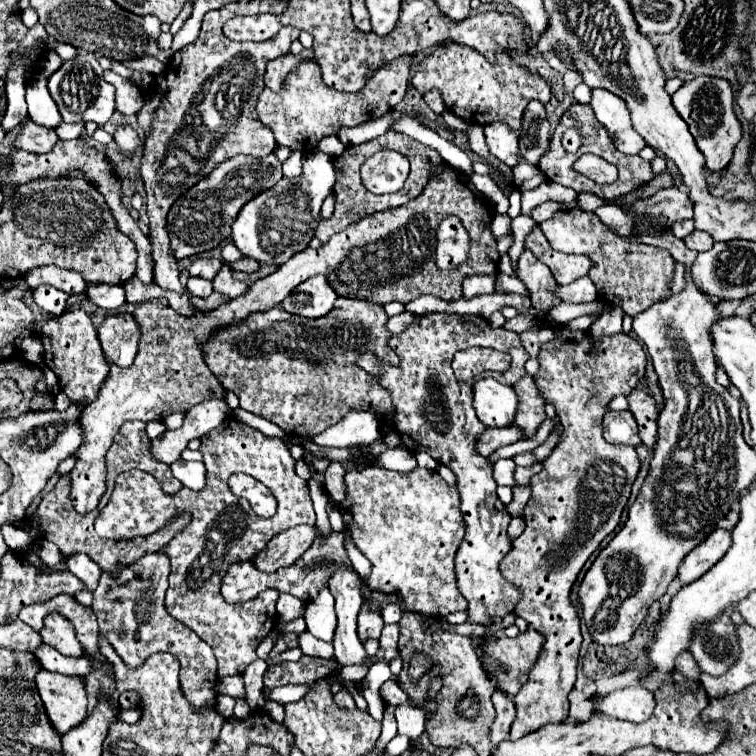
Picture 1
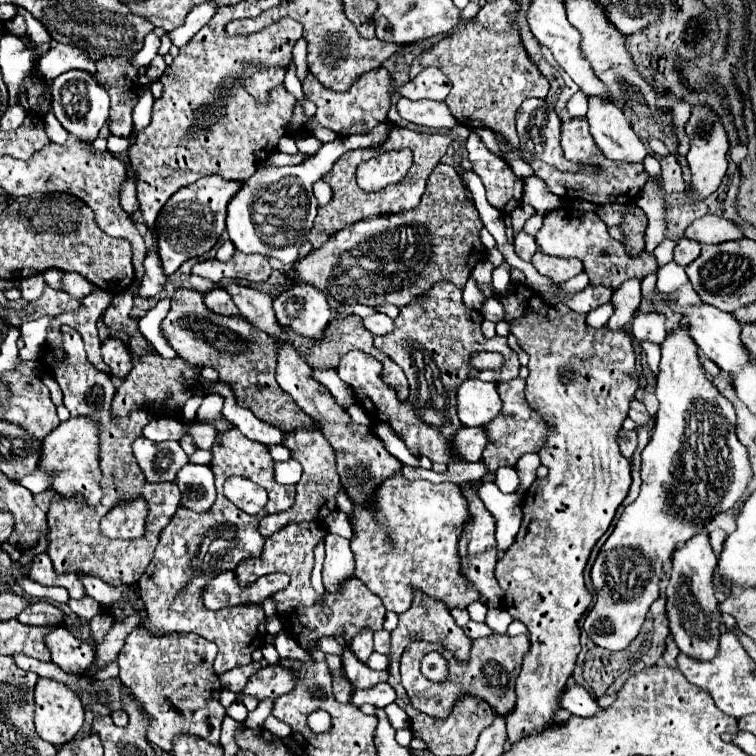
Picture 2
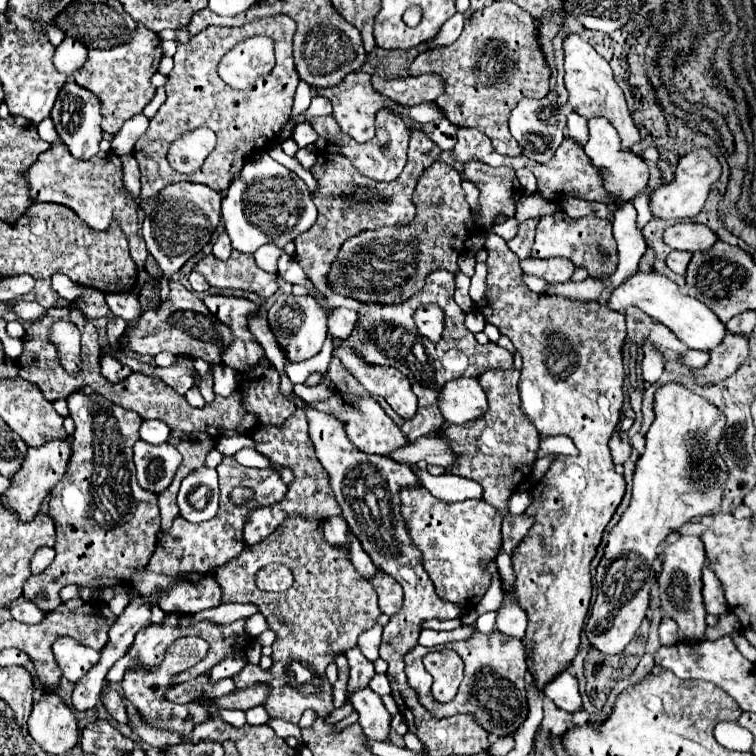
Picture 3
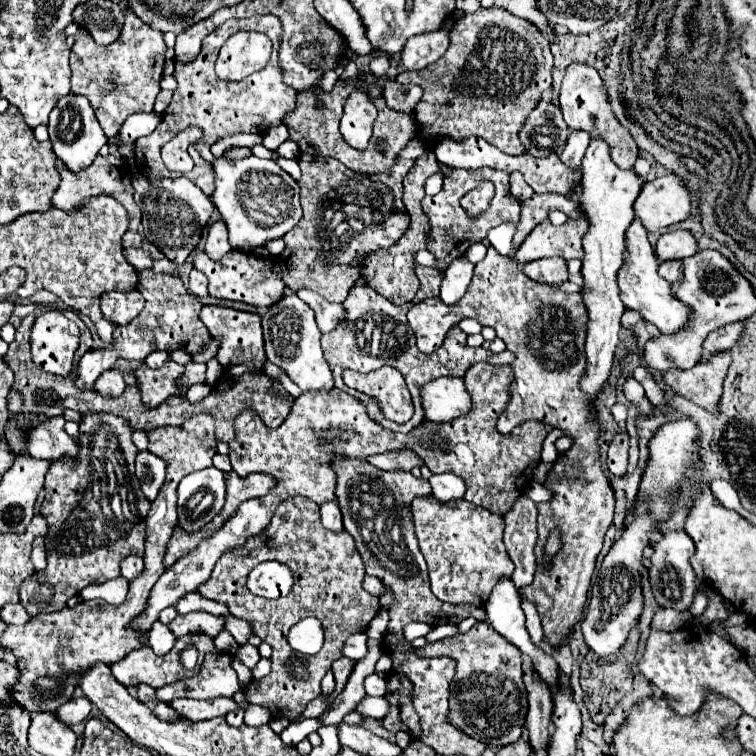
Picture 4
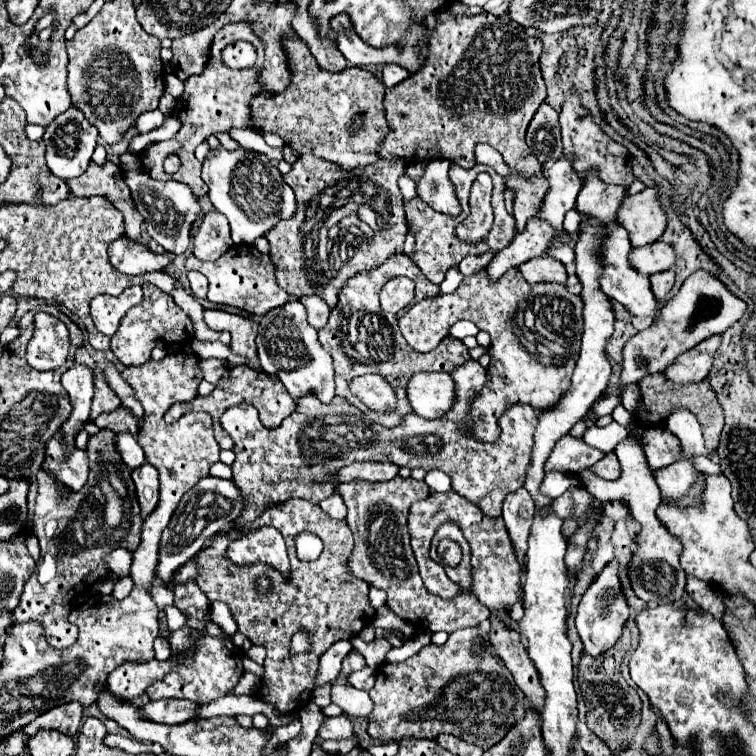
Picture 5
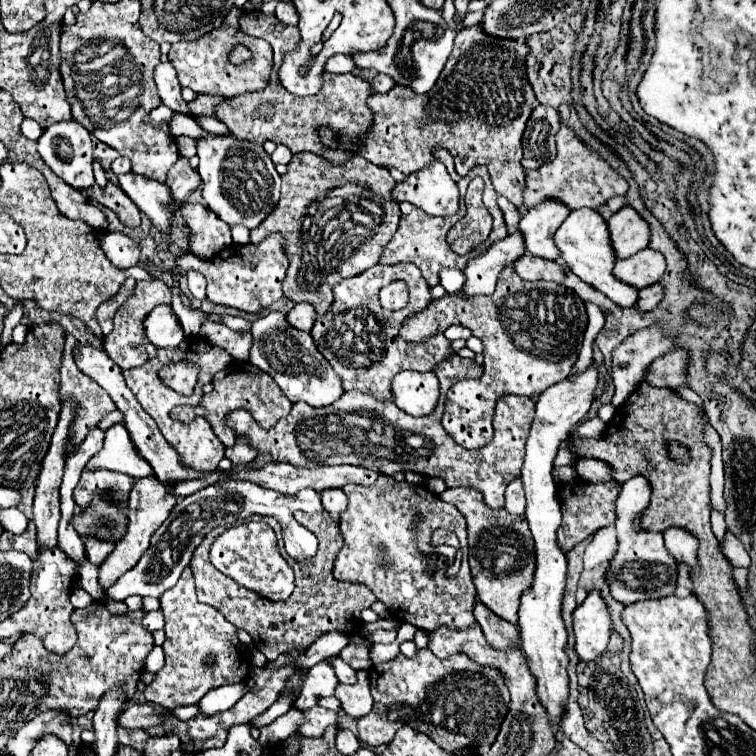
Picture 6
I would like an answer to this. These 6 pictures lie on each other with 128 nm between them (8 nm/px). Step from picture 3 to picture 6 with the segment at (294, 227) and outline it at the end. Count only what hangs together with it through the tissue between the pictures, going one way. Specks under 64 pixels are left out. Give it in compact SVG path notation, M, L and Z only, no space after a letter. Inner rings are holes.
M208 136L196 142L196 150L200 158L202 196L208 208L226 224L242 224L250 230L256 228L280 198L280 176L264 148L234 136Z

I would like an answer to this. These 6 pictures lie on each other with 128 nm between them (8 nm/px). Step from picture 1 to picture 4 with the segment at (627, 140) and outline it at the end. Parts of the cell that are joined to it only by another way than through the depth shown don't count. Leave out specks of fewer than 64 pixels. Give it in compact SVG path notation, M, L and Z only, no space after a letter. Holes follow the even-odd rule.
M592 138L584 160L582 160L582 194L578 196L578 206L588 220L588 232L582 238L584 258L582 258L582 300L588 310L586 324L586 370L580 378L580 390L586 400L592 400L602 386L606 384L614 360L614 348L620 338L620 316L624 312L624 304L620 300L620 290L616 284L616 272L624 264L624 232L634 220L634 200L640 194L642 180L634 174L634 170L620 170L610 154L608 144L604 140Z

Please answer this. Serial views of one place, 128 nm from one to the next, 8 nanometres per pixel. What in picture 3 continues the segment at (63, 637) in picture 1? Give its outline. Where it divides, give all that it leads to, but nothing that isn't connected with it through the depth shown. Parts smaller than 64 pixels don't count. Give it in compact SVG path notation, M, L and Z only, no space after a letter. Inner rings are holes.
M68 636L56 640L52 648L54 648L54 656L58 660L58 666L64 678L68 678L70 682L78 682L96 664L96 660L100 660L98 652L76 644L76 640Z

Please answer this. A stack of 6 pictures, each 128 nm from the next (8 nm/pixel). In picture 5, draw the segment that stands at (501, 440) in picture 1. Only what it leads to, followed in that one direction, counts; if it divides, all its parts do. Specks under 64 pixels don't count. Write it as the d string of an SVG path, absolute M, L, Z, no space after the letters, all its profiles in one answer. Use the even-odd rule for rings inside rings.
M356 462L350 466L344 466L336 472L334 484L352 482L352 480L368 480L368 482L384 482L392 480L398 474L398 466L392 462Z

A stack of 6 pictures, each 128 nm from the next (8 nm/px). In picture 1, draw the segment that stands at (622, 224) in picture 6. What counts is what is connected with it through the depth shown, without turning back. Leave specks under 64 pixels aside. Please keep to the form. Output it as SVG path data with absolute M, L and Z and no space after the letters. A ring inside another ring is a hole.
M698 76L692 82L684 84L674 96L672 104L678 110L678 114L686 120L698 150L706 158L706 168L710 172L720 172L728 166L734 146L740 142L742 128L740 122L734 114L734 96L732 88L726 80L720 78L710 78L710 76Z

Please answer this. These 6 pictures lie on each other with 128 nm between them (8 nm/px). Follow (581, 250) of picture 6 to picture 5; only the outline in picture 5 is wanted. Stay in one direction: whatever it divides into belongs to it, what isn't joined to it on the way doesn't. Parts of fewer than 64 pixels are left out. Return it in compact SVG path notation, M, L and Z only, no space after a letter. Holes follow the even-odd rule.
M568 212L566 218L564 218L564 230L570 234L570 236L578 236L580 234L580 226L582 226L582 220L584 216L580 212ZM622 226L610 230L602 248L600 248L600 258L602 258L602 264L604 264L604 272L600 276L600 288L602 288L604 294L608 294L608 298L620 302L630 314L640 316L640 318L644 318L644 316L658 318L658 302L652 294L650 278L642 276L640 272L636 272L628 264L628 254L630 252L632 252L632 246L630 246L630 240L628 240L628 232Z

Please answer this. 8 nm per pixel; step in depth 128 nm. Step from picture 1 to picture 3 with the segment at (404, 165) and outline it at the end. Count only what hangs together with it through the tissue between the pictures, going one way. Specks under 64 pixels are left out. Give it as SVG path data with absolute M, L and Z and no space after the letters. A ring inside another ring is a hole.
M382 108L376 116L376 136L366 142L366 144L356 144L348 134L340 132L340 126L336 124L334 116L326 116L326 118L308 118L308 122L312 124L312 128L316 130L316 134L326 142L324 152L338 152L342 156L346 156L348 160L352 160L352 166L362 174L368 176L376 182L392 182L400 176L400 172L404 170L406 164L406 150L408 150L408 140L412 134L412 126L400 116L394 114L388 108Z

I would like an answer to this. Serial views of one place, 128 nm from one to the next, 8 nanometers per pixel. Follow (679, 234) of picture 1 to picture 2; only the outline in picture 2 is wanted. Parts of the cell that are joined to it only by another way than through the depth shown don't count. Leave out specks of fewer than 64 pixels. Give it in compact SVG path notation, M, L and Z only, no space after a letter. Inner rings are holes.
M664 240L664 242L654 250L658 268L664 266L664 264L668 264L668 262L672 260L672 250L674 250L674 246L676 246L676 242L672 242L672 240Z

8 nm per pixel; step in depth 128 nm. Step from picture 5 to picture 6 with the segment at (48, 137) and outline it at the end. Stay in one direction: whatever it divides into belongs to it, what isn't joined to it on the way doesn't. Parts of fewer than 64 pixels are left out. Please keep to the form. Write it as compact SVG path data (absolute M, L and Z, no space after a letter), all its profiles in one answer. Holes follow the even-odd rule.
M58 122L52 124L44 130L44 134L38 140L38 152L42 160L50 166L50 170L70 184L74 190L88 190L94 186L94 172L92 172L92 142L90 142L90 132L84 130L78 122Z

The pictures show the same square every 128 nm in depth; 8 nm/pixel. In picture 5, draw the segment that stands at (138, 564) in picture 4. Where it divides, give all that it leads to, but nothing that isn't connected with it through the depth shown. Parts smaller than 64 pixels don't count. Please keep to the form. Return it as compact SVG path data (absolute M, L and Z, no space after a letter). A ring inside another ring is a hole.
M116 548L104 556L104 562L108 564L108 570L118 574L118 576L128 576L130 574L130 564L132 564L132 554L124 548Z

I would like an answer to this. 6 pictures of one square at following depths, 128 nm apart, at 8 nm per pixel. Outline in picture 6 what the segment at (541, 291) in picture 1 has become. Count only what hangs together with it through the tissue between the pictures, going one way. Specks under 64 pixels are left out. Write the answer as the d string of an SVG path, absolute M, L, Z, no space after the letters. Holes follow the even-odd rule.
M480 24L464 28L458 32L454 50L430 92L414 94L408 88L394 86L386 94L368 98L374 118L368 136L360 144L344 144L336 132L324 126L318 128L318 136L324 146L348 148L376 166L394 166L402 174L412 174L432 162L430 150L434 146L446 148L454 158L458 176L466 176L474 166L486 166L494 190L520 208L524 190L520 140L532 102L536 102L524 72L526 54L524 40L492 38L482 32Z

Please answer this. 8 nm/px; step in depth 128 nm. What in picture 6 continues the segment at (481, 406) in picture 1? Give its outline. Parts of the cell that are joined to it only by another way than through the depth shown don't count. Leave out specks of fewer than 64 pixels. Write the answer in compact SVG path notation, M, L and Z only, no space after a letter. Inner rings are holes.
M406 370L392 380L394 404L410 416L428 416L438 402L440 384L434 372Z

